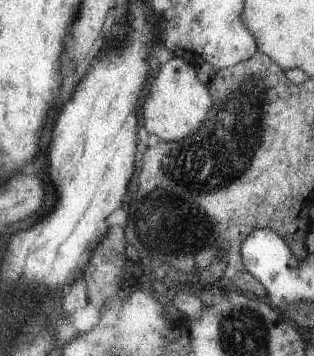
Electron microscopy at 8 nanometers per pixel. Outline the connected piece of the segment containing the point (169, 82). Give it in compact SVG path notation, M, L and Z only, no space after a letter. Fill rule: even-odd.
M172 57L152 78L148 94L144 97L141 118L148 134L155 134L159 140L180 140L197 130L205 122L213 104L212 94L196 79L197 67L182 57Z

